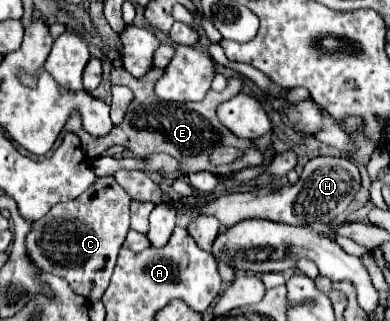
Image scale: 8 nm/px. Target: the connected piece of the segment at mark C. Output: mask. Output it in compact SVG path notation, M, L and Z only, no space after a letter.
M113 177L95 179L89 191L77 199L53 205L45 217L31 223L25 239L29 261L39 271L65 279L77 295L91 303L99 301L109 285L117 253L129 231L129 203L129 195Z

